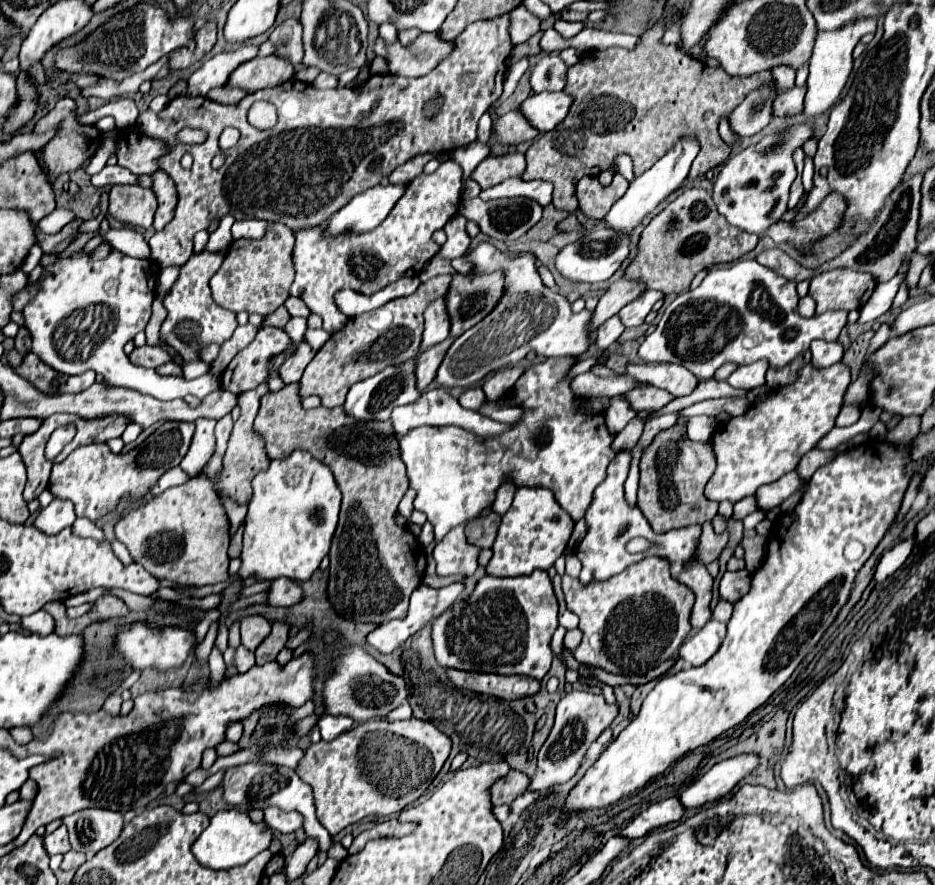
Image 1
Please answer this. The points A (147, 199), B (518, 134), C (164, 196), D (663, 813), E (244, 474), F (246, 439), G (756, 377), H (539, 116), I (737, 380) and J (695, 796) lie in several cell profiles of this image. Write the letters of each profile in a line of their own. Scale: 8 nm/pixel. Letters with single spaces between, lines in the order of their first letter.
A
B
C
D
E F
G I
H
J

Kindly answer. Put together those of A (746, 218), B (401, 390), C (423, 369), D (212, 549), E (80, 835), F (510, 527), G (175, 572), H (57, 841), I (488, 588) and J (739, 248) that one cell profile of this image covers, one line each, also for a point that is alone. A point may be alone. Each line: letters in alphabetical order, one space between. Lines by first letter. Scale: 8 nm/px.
A
B
C
D G
E
F
H
I
J

